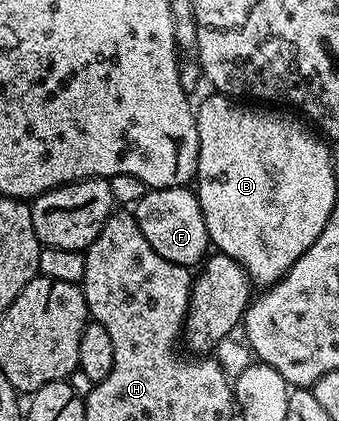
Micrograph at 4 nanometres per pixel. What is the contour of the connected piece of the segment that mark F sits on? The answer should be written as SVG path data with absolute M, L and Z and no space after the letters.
M190 186L148 190L147 195L134 204L133 214L141 233L145 233L145 241L149 241L149 245L153 245L153 249L157 249L165 261L173 261L188 269L202 264L209 251L207 226L199 196Z

